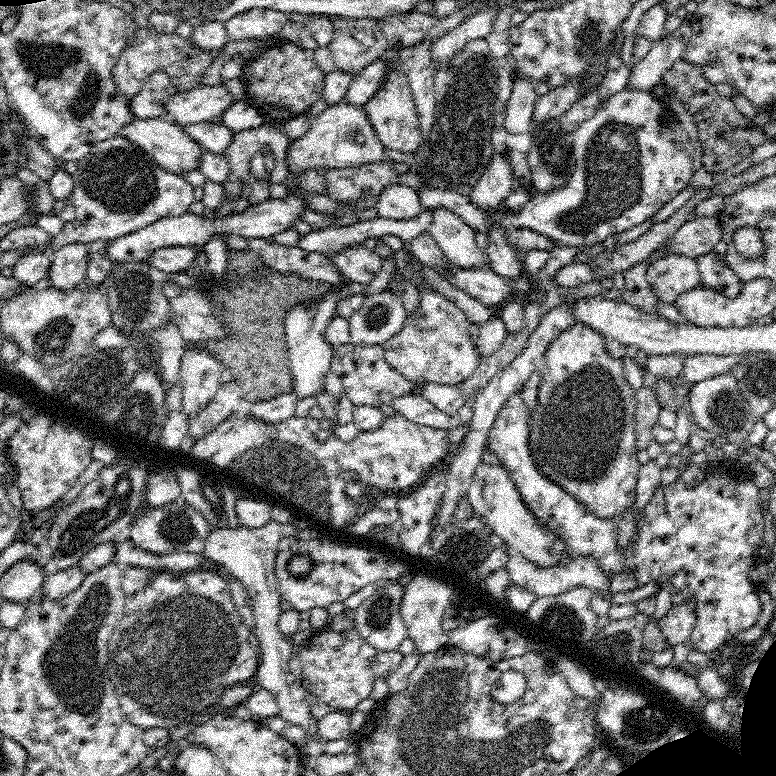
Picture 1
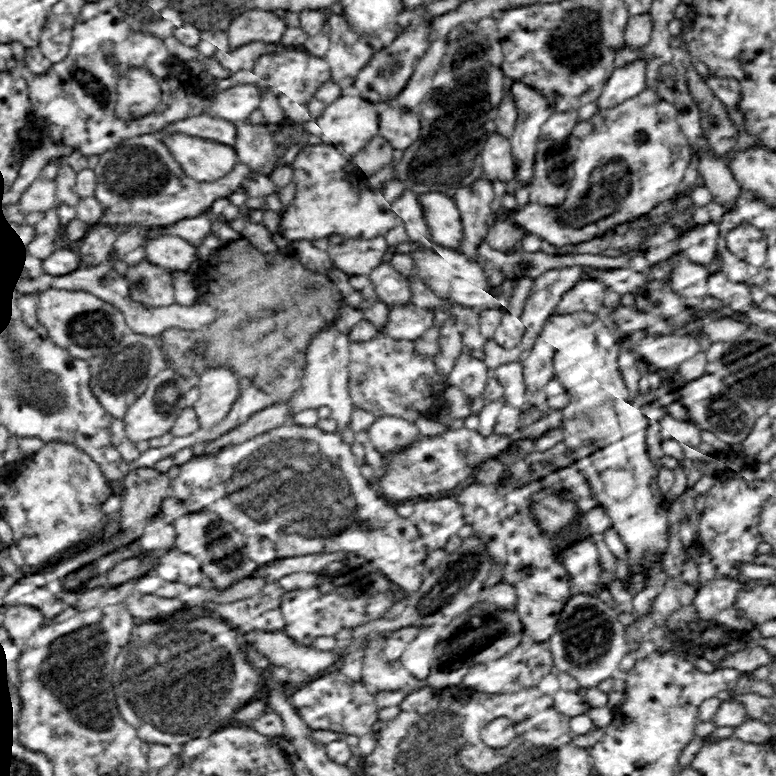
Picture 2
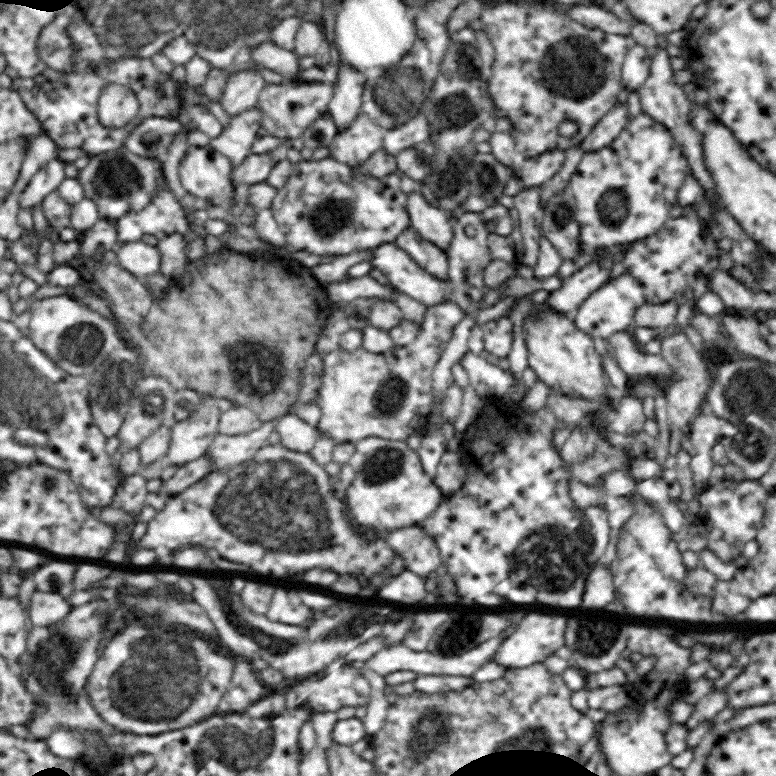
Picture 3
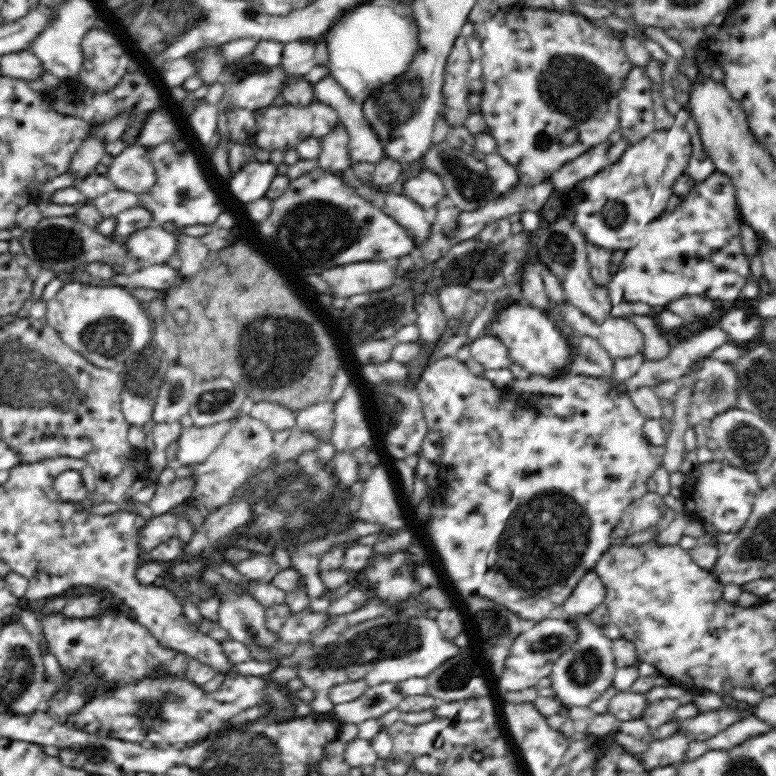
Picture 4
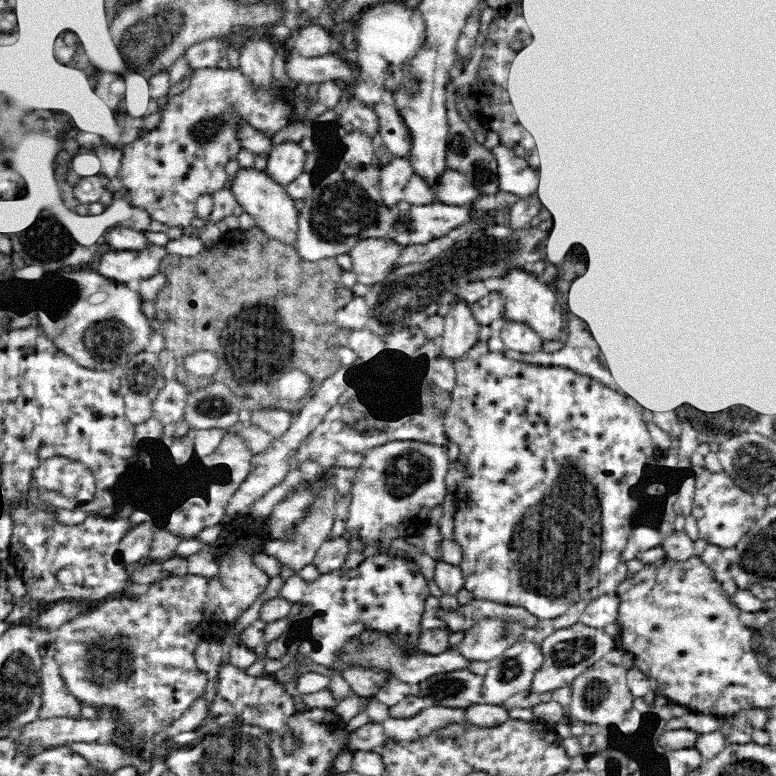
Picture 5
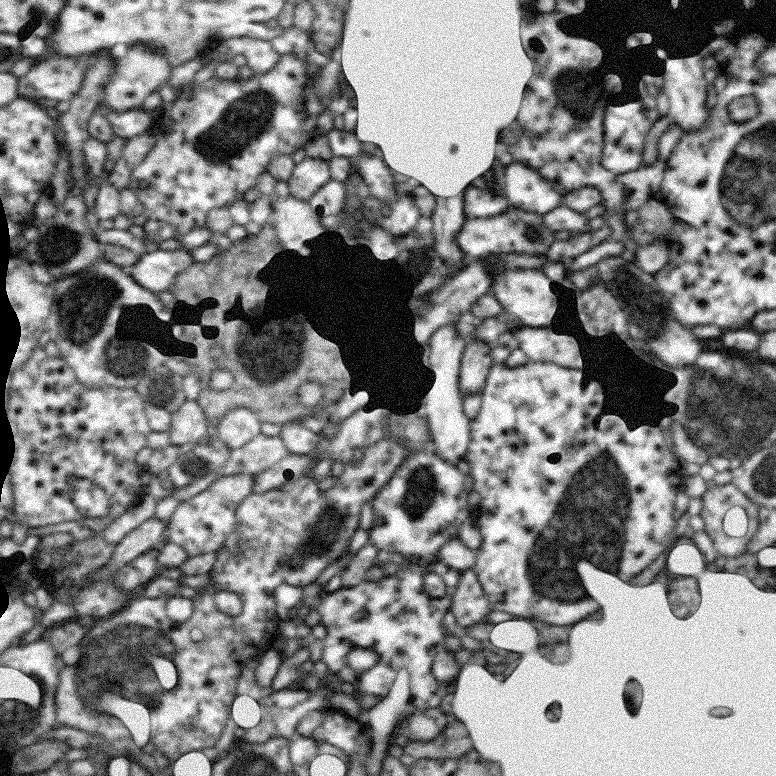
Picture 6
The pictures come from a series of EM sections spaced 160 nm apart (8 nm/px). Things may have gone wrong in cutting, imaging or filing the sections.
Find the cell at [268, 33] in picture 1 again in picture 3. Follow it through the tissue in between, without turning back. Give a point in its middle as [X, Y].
[284, 63]

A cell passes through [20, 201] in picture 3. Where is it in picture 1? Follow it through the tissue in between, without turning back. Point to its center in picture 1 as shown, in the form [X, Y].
[9, 206]

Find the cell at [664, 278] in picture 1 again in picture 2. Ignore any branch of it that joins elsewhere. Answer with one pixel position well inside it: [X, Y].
[687, 280]

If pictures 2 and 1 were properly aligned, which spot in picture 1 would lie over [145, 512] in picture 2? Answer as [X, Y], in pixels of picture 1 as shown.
[151, 477]

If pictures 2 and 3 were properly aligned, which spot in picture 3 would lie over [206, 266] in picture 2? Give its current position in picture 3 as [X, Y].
[187, 273]

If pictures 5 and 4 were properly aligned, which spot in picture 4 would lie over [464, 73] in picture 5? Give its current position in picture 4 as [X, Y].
[453, 88]

